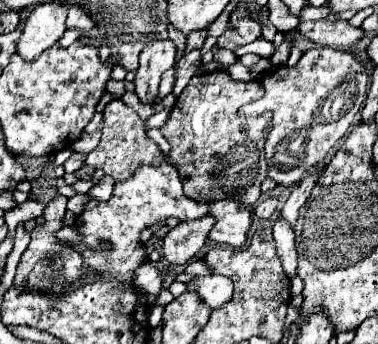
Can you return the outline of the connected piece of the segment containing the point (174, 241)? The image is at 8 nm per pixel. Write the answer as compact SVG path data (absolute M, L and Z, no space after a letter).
M209 216L179 222L163 238L161 254L170 263L186 264L195 257L195 254L199 252L199 248L205 244L207 234L209 234L213 224L215 224L215 220L209 218Z

